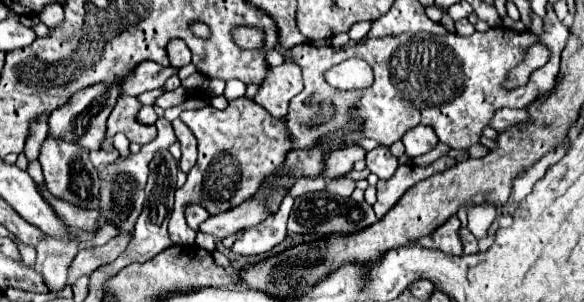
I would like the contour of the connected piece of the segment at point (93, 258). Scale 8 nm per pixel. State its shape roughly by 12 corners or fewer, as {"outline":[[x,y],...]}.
{"outline":[[121,232],[104,246],[81,248],[69,268],[67,284],[112,263],[133,235]]}

